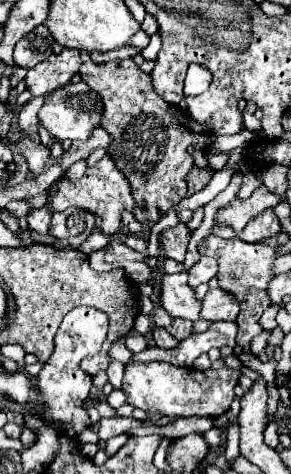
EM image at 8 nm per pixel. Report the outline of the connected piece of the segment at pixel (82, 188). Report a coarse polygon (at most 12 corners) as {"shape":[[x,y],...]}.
{"shape":[[106,153],[78,183],[58,181],[48,211],[78,207],[114,235],[134,209],[128,179]]}

